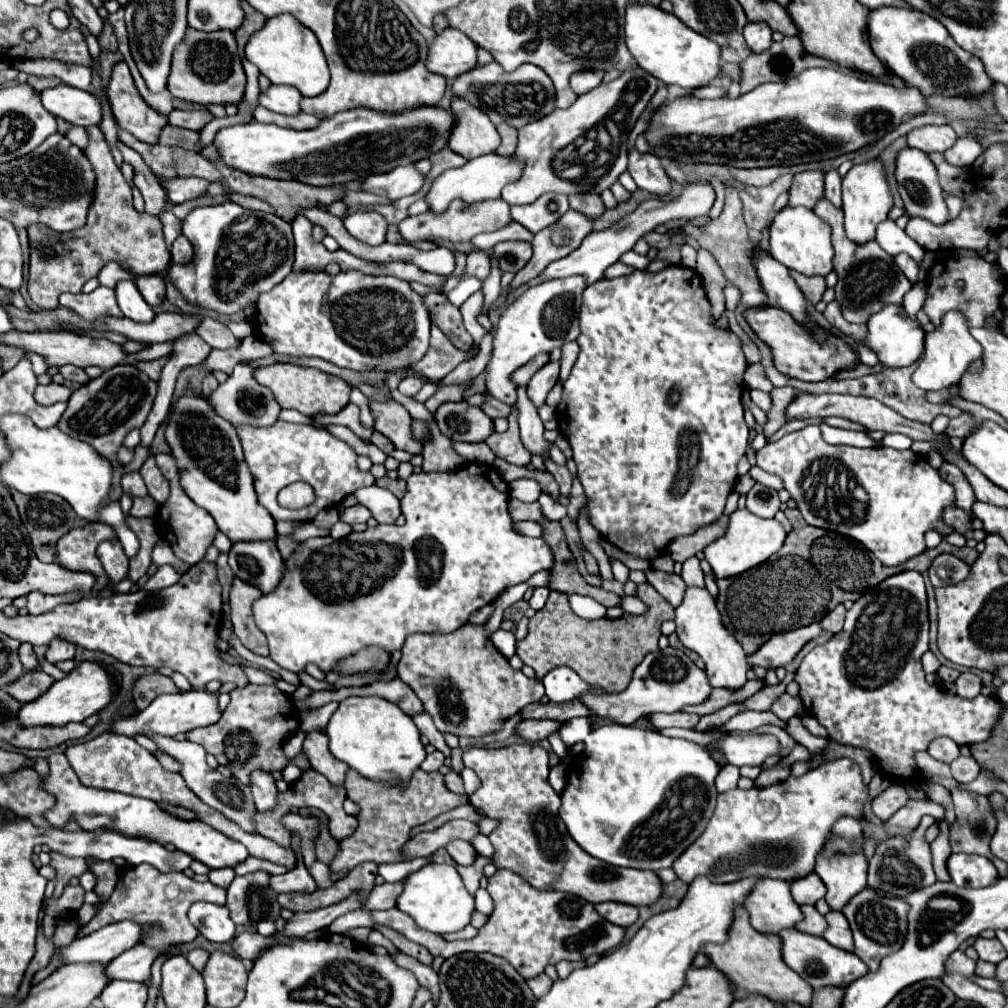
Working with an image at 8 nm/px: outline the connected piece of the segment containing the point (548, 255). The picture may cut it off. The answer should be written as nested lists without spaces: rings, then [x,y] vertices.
[[[568,210],[554,226],[548,226],[534,236],[534,256],[520,272],[516,272],[514,280],[510,282],[510,288],[516,290],[522,284],[540,276],[544,272],[544,266],[568,256],[582,244],[584,236],[588,236],[590,232],[592,220],[588,220],[584,214]]]

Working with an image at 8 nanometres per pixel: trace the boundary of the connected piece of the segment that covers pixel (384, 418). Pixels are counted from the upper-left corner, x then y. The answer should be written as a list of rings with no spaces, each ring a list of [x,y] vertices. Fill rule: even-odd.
[[[382,402],[370,404],[370,410],[376,418],[376,430],[382,432],[398,450],[406,450],[410,454],[420,454],[422,444],[416,442],[410,434],[410,414],[398,402]]]

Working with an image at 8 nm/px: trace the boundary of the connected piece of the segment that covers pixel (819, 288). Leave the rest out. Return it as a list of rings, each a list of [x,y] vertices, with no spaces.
[[[790,272],[790,274],[792,274],[792,278],[796,280],[796,284],[800,286],[802,294],[806,296],[806,300],[810,304],[816,304],[816,302],[822,300],[822,294],[826,290],[822,276],[804,276],[804,274],[798,274],[798,272]]]

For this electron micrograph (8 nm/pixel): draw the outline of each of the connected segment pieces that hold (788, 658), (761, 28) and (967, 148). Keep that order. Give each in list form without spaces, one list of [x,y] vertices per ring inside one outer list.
[[[810,624],[804,628],[774,634],[760,650],[756,650],[756,654],[748,656],[748,664],[772,668],[772,670],[778,666],[786,666],[794,660],[794,656],[800,652],[800,648],[808,640],[816,638],[820,632],[822,632],[820,624]]]
[[[748,22],[748,26],[744,28],[744,38],[750,50],[754,54],[760,54],[760,50],[768,50],[768,46],[772,44],[772,30],[766,22]]]
[[[972,134],[958,138],[958,142],[956,142],[950,150],[944,152],[946,160],[948,160],[950,164],[954,164],[954,166],[972,166],[974,160],[976,160],[980,154],[984,154],[984,146],[982,146],[980,140],[978,140],[976,136],[972,136]]]

